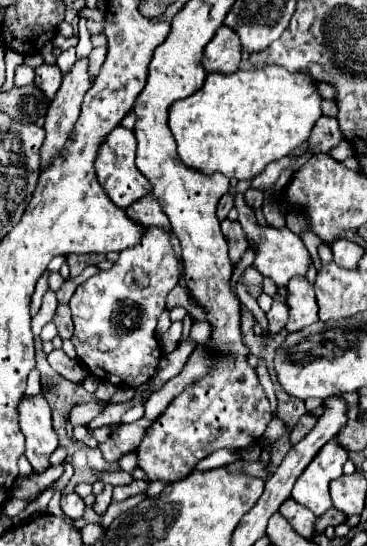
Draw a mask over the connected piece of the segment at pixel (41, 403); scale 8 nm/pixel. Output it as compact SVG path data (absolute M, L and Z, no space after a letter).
M40 394L38 396L24 396L18 404L18 412L20 412L20 428L22 428L22 434L26 436L26 458L34 466L34 472L44 472L50 466L48 464L50 454L58 446L58 436L52 430L50 406L44 400L44 396L40 396Z

